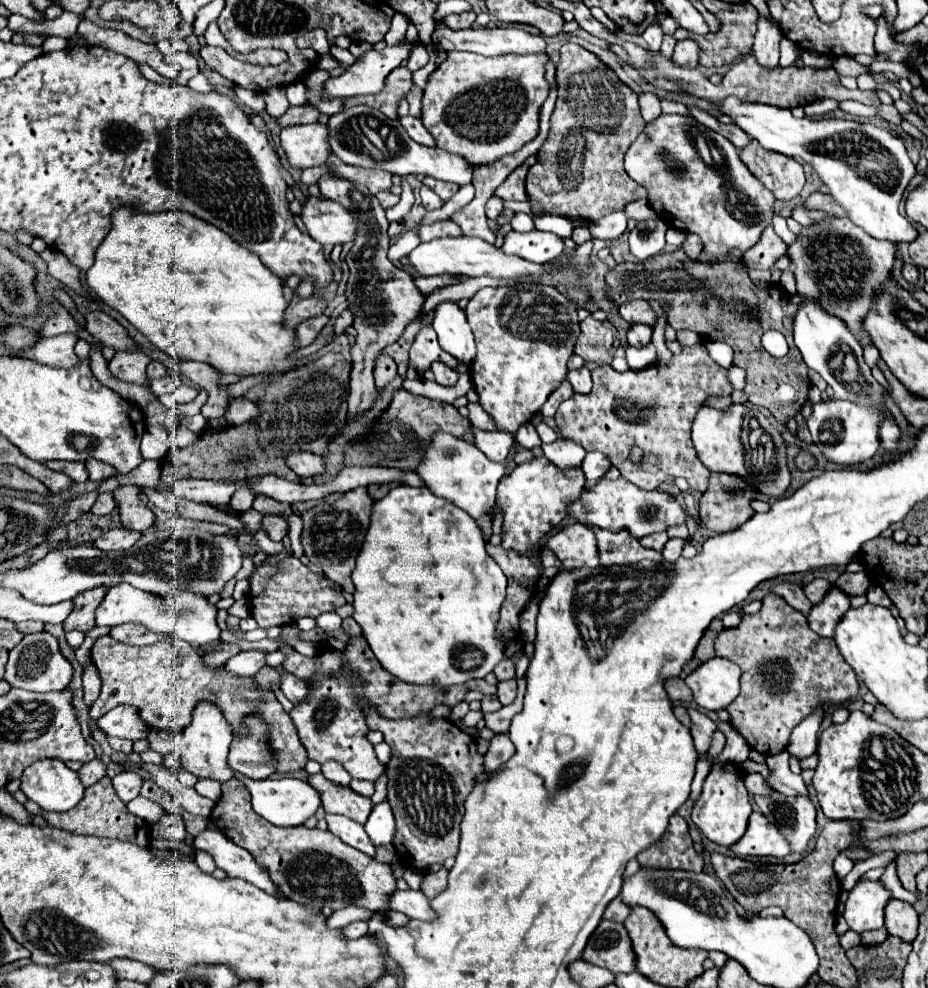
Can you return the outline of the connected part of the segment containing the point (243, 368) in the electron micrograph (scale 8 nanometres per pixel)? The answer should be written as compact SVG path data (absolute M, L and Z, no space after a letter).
M123 205L117 207L111 213L111 229L105 235L103 243L95 249L95 263L87 269L85 273L85 281L89 285L89 289L93 293L97 293L111 309L119 311L137 331L141 331L153 345L157 345L159 349L167 351L171 357L175 359L191 359L191 361L205 361L209 365L215 365L217 371L221 373L235 373L235 375L261 375L261 373L283 373L289 371L293 363L287 363L285 357L289 353L293 353L295 347L295 331L285 329L281 325L283 321L283 311L287 307L287 301L283 297L283 281L275 275L271 275L271 271L267 271L263 267L263 263L259 263L259 257L251 251L247 251L245 247L239 247L239 243L235 243L227 233L219 231L217 227L211 227L209 223L205 223L203 219L191 215L191 213L183 213L183 211L161 211L161 213L141 213L135 211L135 207L131 205Z

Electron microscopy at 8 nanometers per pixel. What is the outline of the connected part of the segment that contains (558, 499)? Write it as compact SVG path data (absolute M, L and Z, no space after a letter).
M537 457L517 465L515 471L505 475L497 487L497 505L505 511L503 547L525 553L529 547L537 545L541 535L549 533L553 525L561 523L569 505L581 497L583 489L585 475L581 467L559 469L547 461L547 457Z

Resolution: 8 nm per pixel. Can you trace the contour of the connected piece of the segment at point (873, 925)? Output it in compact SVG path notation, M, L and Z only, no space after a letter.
M861 879L849 891L845 903L845 921L851 931L863 933L883 927L883 907L891 899L891 893L879 881Z

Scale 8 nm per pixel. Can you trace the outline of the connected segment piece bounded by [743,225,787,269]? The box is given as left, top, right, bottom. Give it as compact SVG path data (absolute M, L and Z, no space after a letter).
M769 225L763 231L761 241L755 247L751 247L751 251L745 251L743 261L749 269L773 269L775 261L785 253L787 253L785 241L775 233L773 225Z

